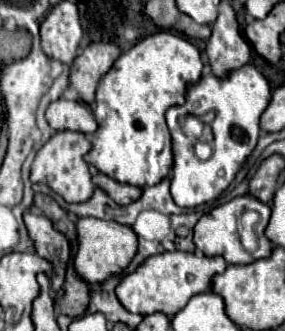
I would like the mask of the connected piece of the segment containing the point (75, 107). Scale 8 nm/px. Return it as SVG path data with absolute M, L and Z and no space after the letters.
M57 99L47 107L47 121L55 131L81 131L81 133L95 133L97 121L93 113L77 101L67 101L67 99Z

